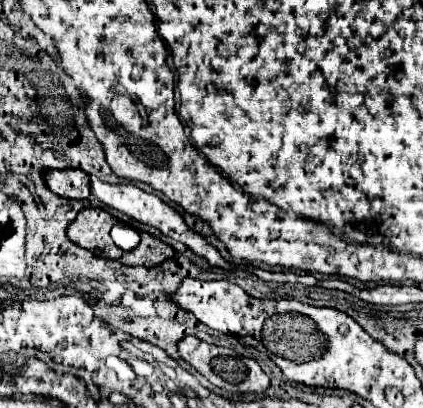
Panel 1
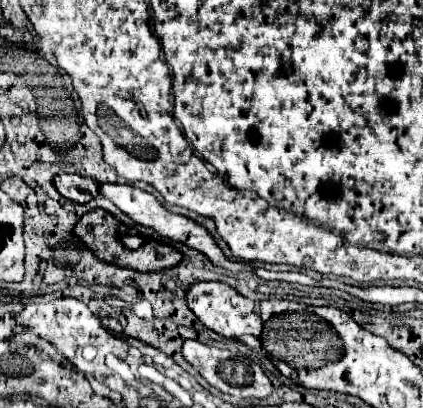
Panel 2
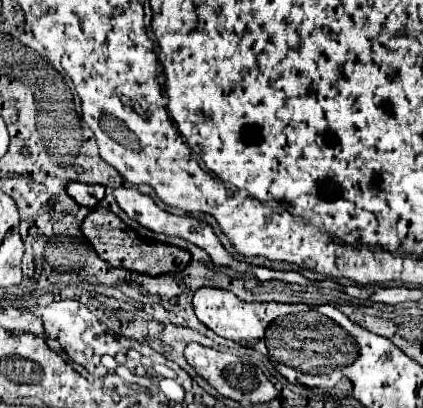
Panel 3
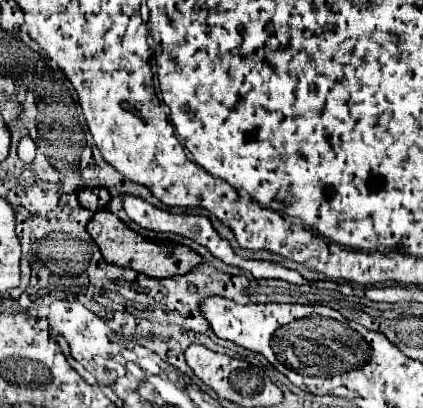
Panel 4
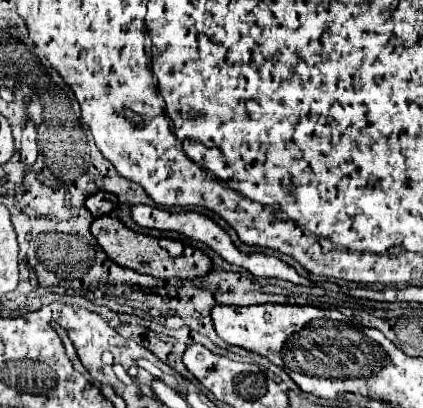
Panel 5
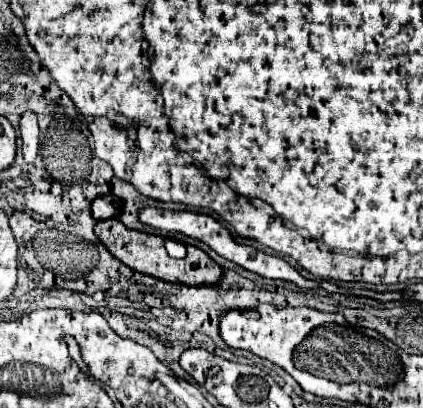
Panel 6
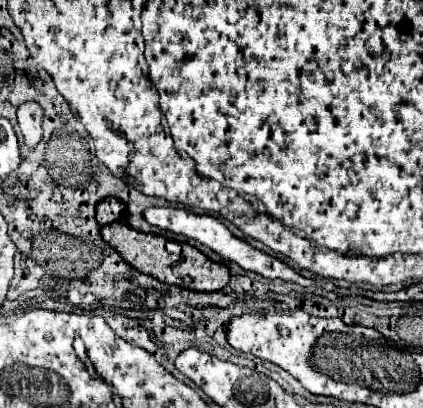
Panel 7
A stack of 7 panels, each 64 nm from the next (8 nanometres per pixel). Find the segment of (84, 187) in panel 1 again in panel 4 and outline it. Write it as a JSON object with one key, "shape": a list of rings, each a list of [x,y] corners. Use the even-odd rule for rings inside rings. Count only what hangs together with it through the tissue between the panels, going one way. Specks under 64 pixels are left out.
{"shape":[[[82,188],[78,190],[78,202],[88,208],[90,212],[98,212],[110,202],[110,192],[104,188]]]}

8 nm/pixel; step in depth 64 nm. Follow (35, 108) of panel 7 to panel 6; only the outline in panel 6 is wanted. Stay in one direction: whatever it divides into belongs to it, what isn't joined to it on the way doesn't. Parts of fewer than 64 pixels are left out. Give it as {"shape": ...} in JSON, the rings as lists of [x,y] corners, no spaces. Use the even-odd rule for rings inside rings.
{"shape":[[[24,112],[20,120],[20,134],[22,134],[22,154],[28,164],[34,162],[40,144],[40,130],[34,112]]]}

